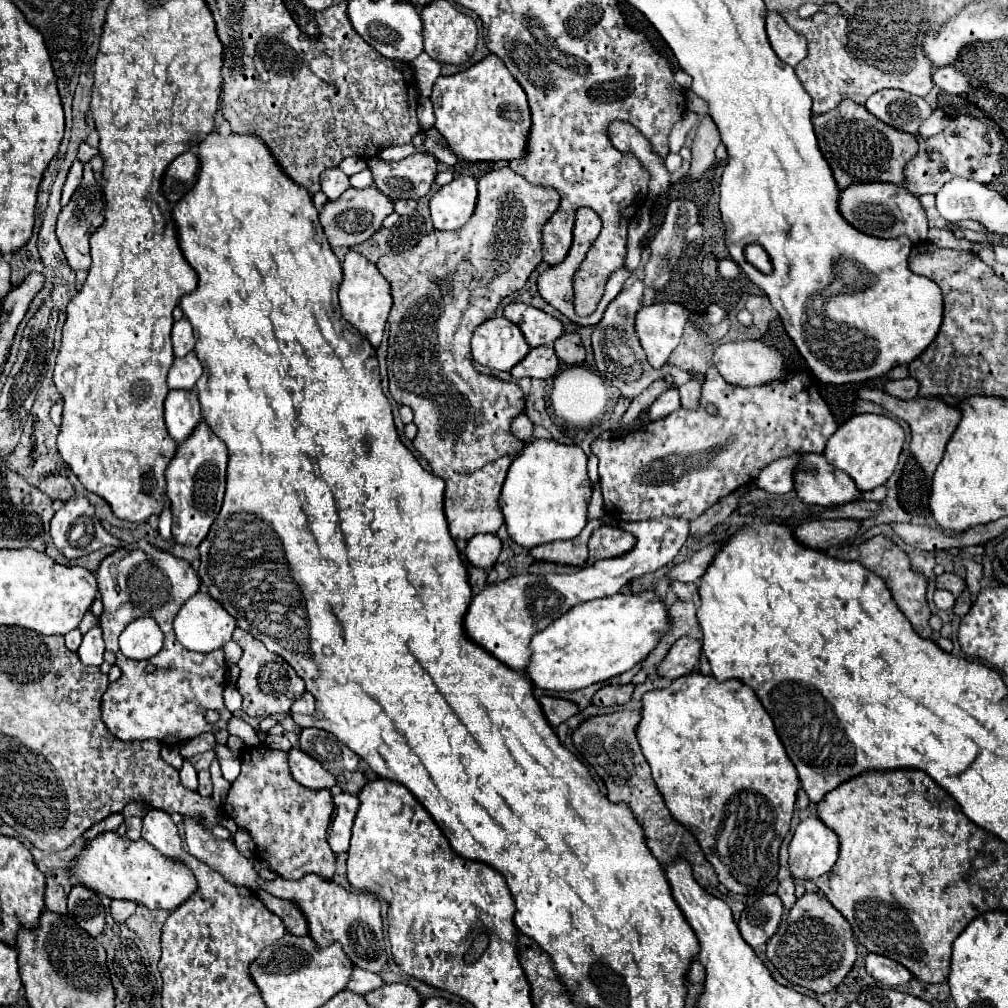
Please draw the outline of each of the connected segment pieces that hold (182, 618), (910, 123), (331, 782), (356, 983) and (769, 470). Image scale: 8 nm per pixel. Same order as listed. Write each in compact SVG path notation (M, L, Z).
M199 590L181 606L175 618L175 636L187 650L213 652L231 640L235 626L237 622L233 622L233 616L215 598L209 598L207 592Z
M903 90L875 92L865 102L865 108L873 116L877 116L881 122L885 122L897 130L909 132L913 136L919 136L921 124L933 114L931 106L923 98L919 98L919 96L913 98L911 94L907 94Z
M291 748L289 766L291 766L293 778L305 788L323 790L323 788L333 788L335 786L335 776L331 772L327 772L323 766L319 766L317 760L309 758L299 748Z
M355 968L353 970L353 978L349 980L349 990L353 992L361 992L361 994L369 994L377 988L383 986L383 978L379 974L373 974L373 972L367 972L367 970L361 970L361 968Z
M793 454L793 456L785 456L785 458L779 458L775 462L771 462L759 476L757 476L757 484L759 488L767 490L767 492L773 492L773 494L785 494L785 492L791 492L793 490L793 472L797 468L801 460L801 454Z

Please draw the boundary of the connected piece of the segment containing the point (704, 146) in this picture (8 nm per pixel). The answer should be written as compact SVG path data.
M709 114L701 116L697 134L693 138L693 158L691 158L691 168L689 168L689 178L697 180L713 162L715 162L715 148L721 142L721 134L715 126L715 122L709 118Z

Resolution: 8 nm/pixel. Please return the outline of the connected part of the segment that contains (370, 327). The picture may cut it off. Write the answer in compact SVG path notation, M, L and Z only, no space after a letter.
M349 250L343 260L343 284L339 288L339 302L341 302L341 314L349 320L375 348L379 346L385 330L387 316L391 312L391 286L389 282L379 274L377 266L371 264L361 252Z

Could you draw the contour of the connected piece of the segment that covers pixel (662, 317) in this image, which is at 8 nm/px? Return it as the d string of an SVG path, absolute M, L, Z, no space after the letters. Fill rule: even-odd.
M661 302L643 306L637 312L637 338L651 366L663 366L679 344L689 310L681 304Z

